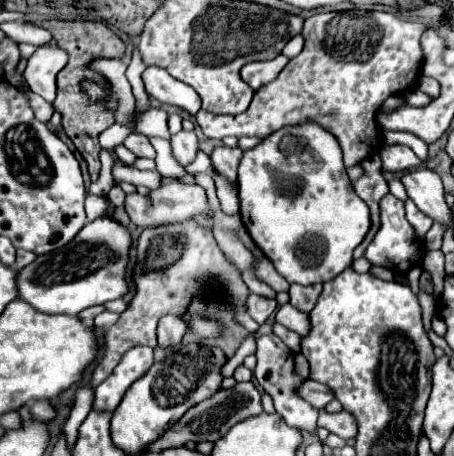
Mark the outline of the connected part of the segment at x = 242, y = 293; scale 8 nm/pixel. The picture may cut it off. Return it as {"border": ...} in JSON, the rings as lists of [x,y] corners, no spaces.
{"border":[[[195,219],[175,225],[147,227],[139,235],[135,247],[139,261],[133,271],[133,281],[137,291],[127,311],[121,313],[119,321],[105,333],[105,353],[93,371],[91,385],[97,387],[101,381],[105,381],[131,347],[157,345],[157,335],[155,335],[157,321],[167,313],[181,317],[189,309],[191,301],[201,295],[201,291],[203,297],[217,295],[217,287],[215,287],[217,281],[219,281],[219,295],[231,301],[231,305],[235,307],[233,319],[241,323],[249,333],[259,329],[259,325],[247,313],[249,289],[241,279],[241,271],[217,247],[211,229],[207,235],[207,229],[199,225]]]}

